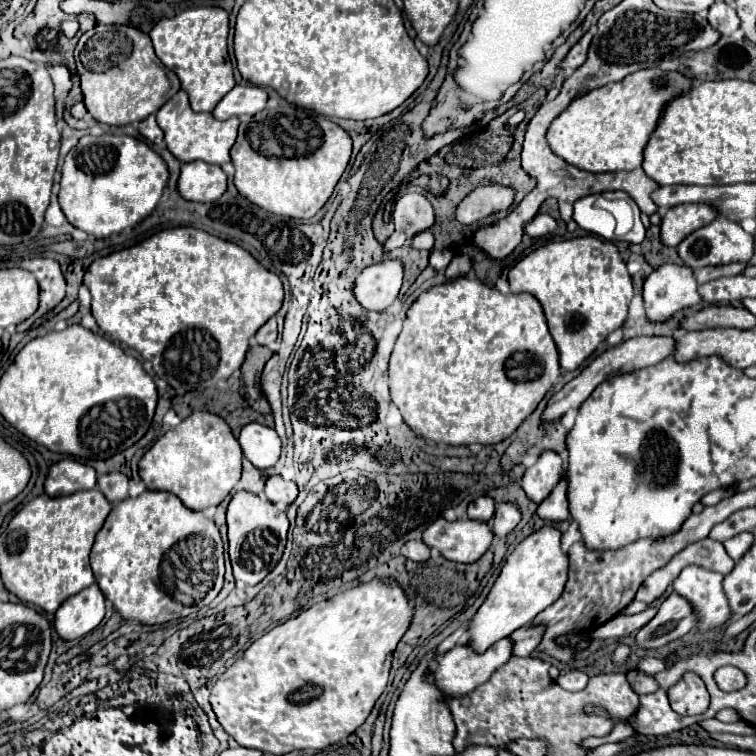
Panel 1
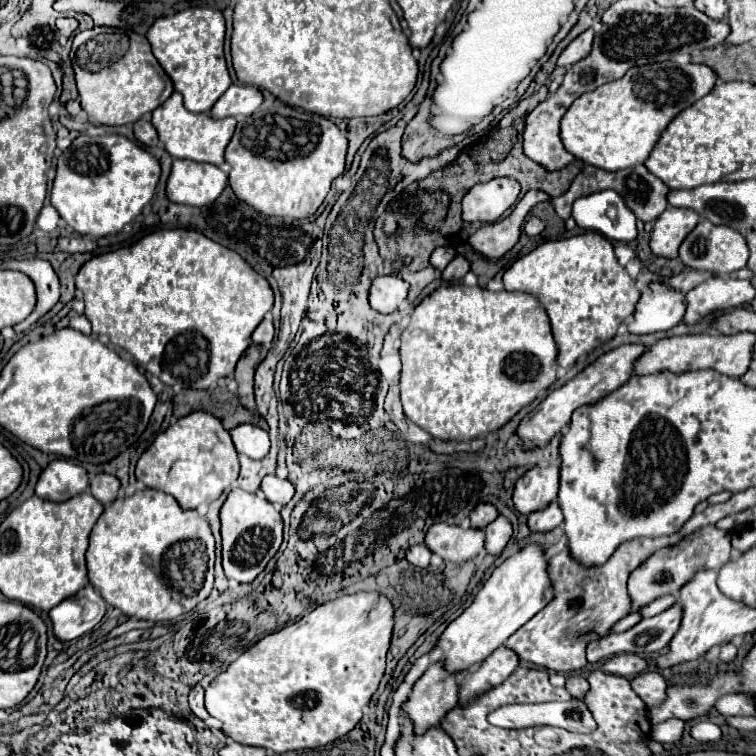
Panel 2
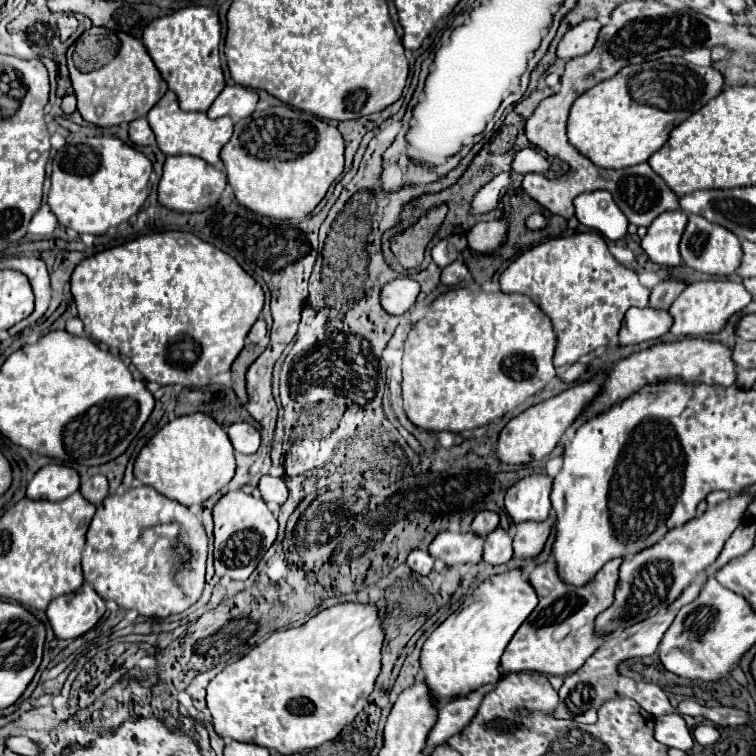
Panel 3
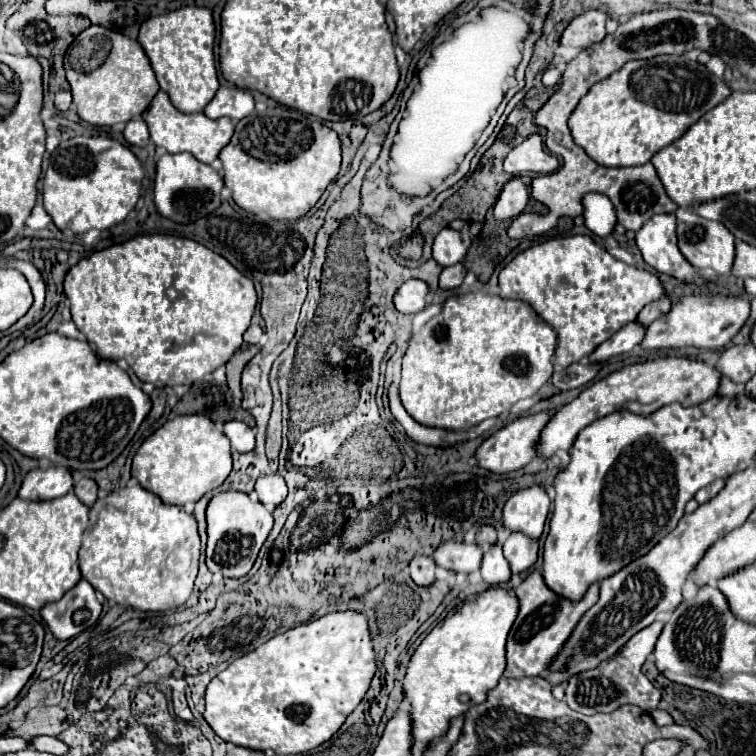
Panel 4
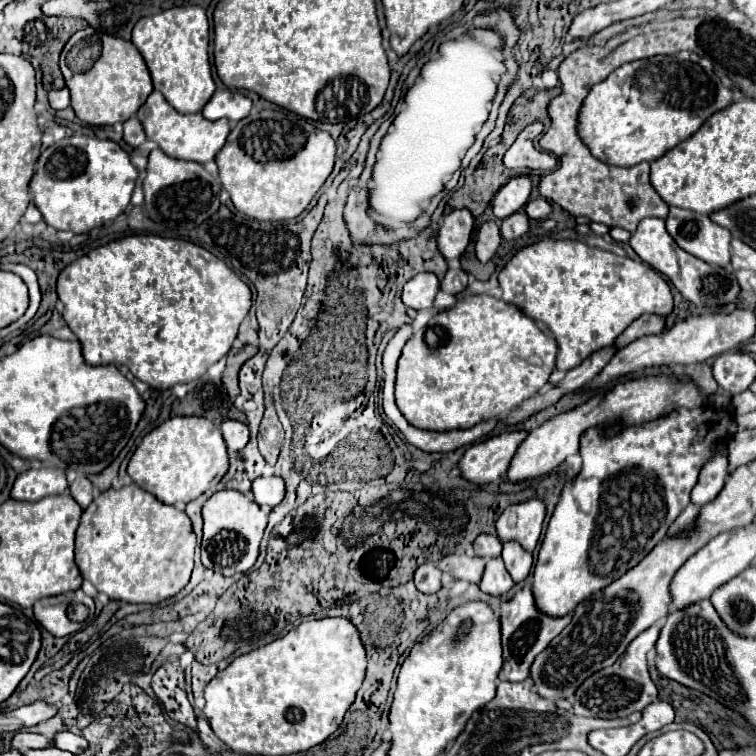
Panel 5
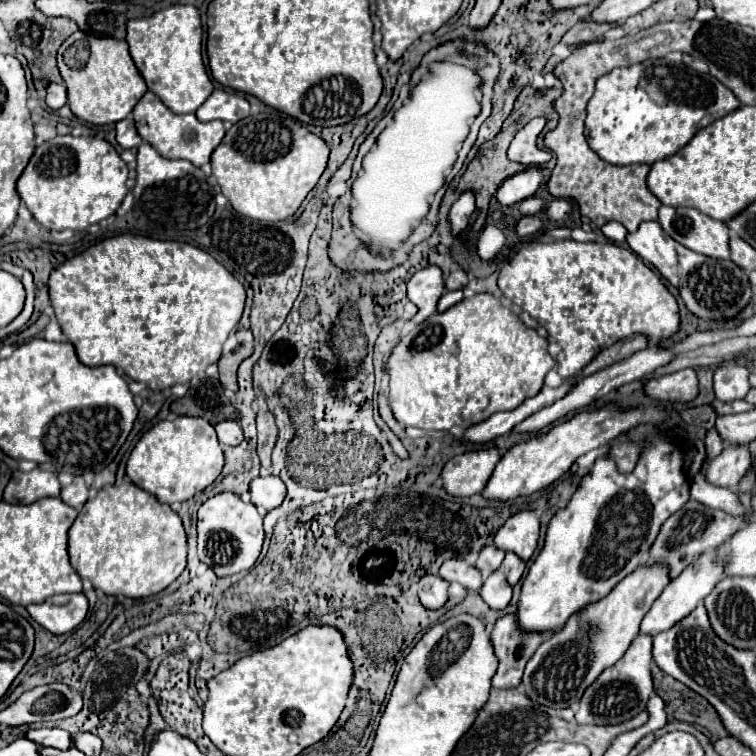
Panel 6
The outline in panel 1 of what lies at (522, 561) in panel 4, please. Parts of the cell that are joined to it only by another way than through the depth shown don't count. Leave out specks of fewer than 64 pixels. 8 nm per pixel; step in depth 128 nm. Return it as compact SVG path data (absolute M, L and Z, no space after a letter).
M562 474L556 488L538 506L536 512L538 512L540 518L554 520L554 522L562 522L562 520L570 518L570 512L568 512L568 478L566 478L566 474Z

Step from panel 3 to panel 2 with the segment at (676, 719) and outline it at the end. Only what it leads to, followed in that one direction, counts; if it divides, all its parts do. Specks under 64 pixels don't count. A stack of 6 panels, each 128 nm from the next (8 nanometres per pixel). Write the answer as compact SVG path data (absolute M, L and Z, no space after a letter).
M668 720L654 726L650 732L650 738L656 742L676 742L682 736L682 730L684 730L682 720Z

